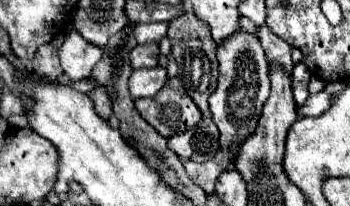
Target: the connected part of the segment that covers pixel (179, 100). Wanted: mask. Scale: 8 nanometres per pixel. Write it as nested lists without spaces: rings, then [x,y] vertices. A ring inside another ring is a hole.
[[[179,77],[167,81],[167,85],[155,97],[135,99],[135,107],[141,117],[153,125],[163,137],[171,137],[177,131],[185,131],[199,123],[203,117]]]

